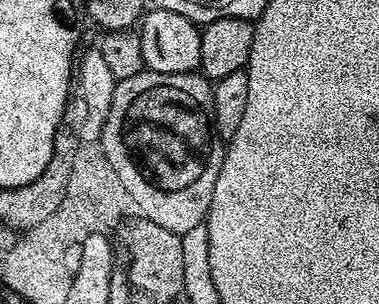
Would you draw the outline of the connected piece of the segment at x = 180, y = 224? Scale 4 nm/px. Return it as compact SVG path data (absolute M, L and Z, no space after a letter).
M140 69L137 75L128 75L117 82L112 100L110 101L110 117L106 117L104 132L100 134L98 144L104 150L106 160L114 167L120 180L126 185L127 192L133 198L135 210L143 218L154 221L154 225L162 225L162 229L170 229L175 235L185 235L190 229L201 226L207 220L210 209L210 197L214 193L214 181L218 181L218 173L222 169L222 161L226 150L225 144L214 134L212 110L214 109L214 97L212 96L213 84L205 79L203 74L187 71L186 73L158 73Z

